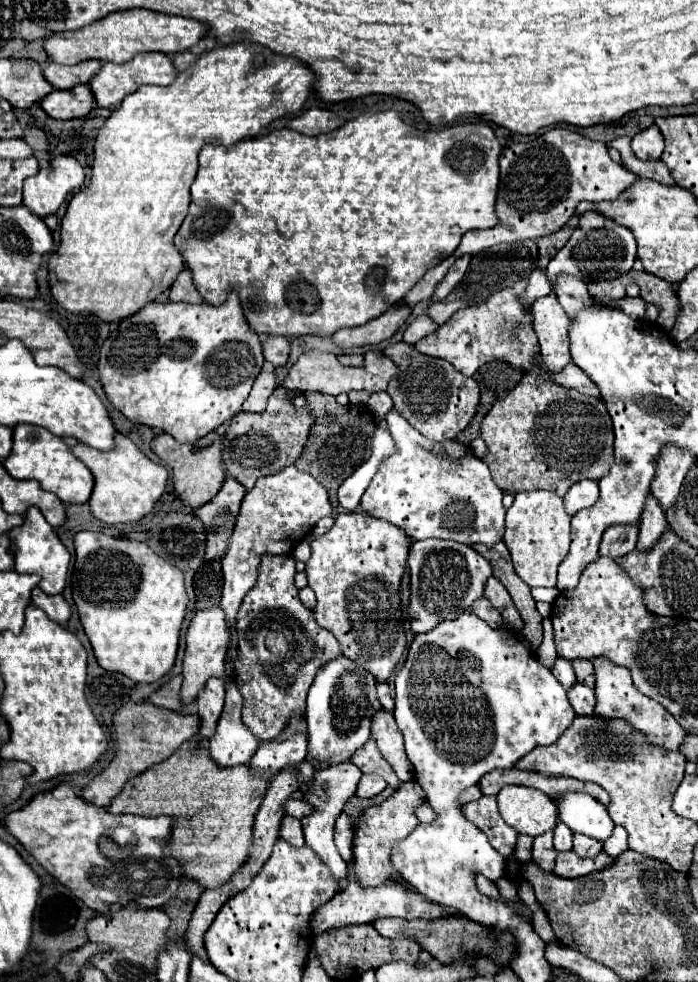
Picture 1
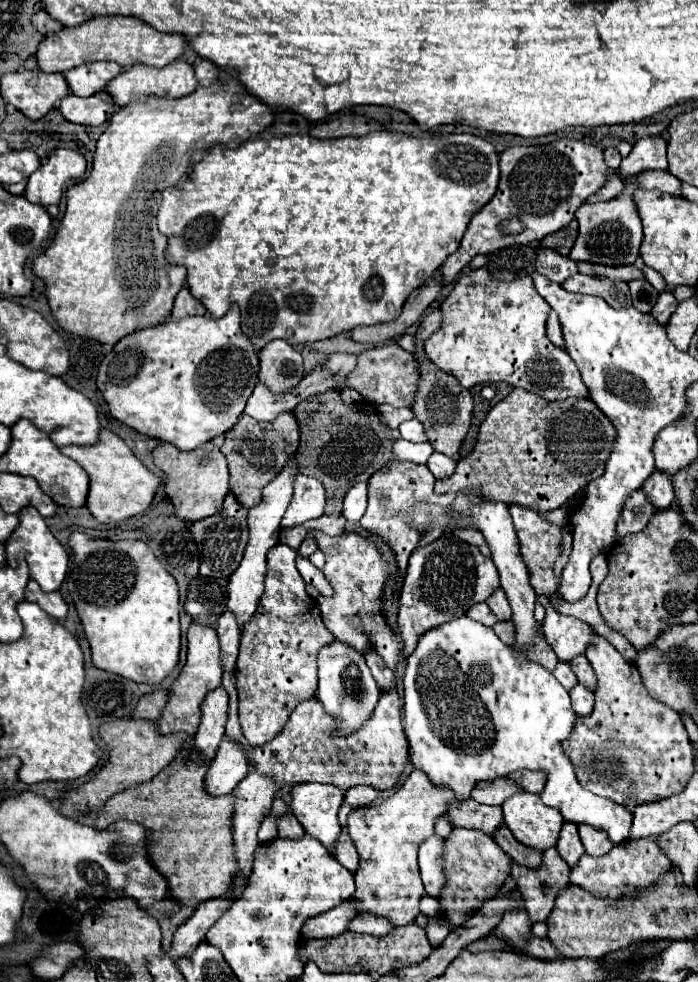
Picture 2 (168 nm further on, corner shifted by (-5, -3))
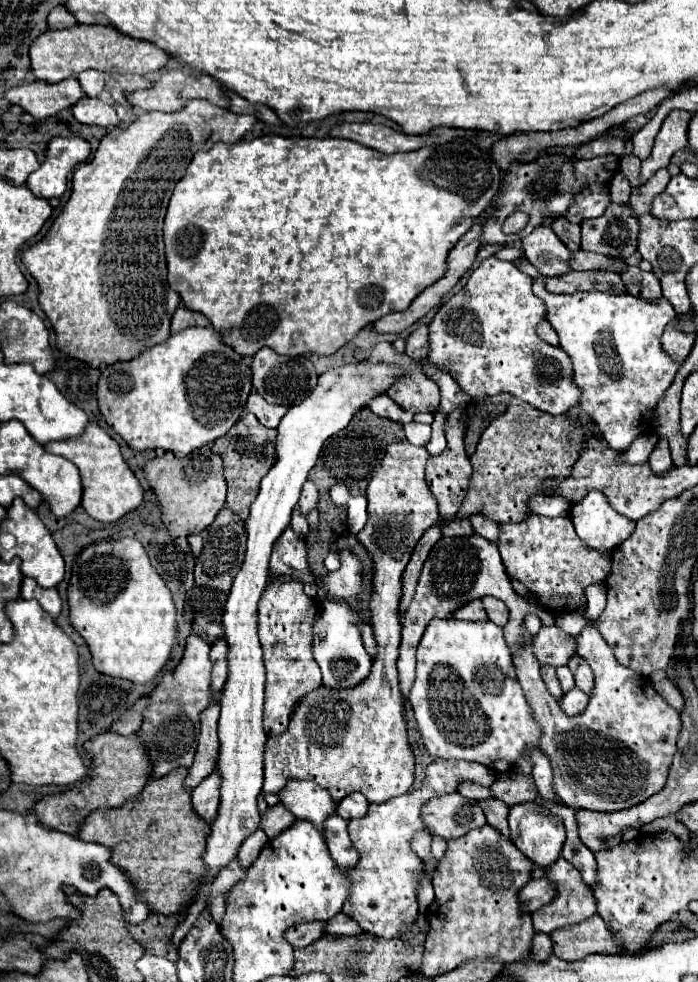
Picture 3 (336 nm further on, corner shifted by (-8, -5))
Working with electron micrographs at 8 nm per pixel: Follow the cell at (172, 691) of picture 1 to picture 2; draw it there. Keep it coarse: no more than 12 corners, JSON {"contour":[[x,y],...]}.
{"contour":[[165,690],[141,696],[133,716],[159,720],[167,704]]}

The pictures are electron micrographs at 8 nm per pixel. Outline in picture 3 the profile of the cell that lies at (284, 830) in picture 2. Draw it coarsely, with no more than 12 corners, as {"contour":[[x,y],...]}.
{"contour":[[284,804],[268,806],[262,830],[272,840],[294,824]]}

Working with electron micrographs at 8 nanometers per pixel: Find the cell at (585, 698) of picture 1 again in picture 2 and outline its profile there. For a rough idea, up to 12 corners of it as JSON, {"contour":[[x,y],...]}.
{"contour":[[577,684],[571,704],[577,716],[593,712],[595,694]]}

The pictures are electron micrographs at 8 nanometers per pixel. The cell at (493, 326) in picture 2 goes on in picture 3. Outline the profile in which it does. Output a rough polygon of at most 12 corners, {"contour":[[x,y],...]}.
{"contour":[[490,256],[428,324],[428,358],[472,398],[552,416],[578,402],[544,302]]}

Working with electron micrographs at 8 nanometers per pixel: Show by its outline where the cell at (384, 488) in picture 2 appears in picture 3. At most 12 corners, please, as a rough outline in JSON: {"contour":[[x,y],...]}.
{"contour":[[390,444],[358,540],[374,564],[376,660],[298,700],[264,792],[334,802],[414,784],[396,672],[404,566],[438,520],[424,446]]}

